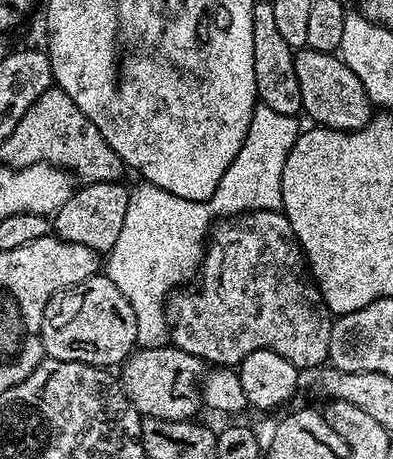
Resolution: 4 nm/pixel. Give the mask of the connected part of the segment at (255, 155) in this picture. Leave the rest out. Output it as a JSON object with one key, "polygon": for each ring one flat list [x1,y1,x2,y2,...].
{"polygon":[[257,105,252,110,250,129,246,133,246,141,242,141,242,149,238,149,238,157,234,157,218,189,206,201,186,201,186,197,174,197,174,193,166,193,166,189,158,189,158,185,143,181,137,182,137,187,129,190,122,233,118,233,118,241,114,241,106,255,106,274,114,285,118,285,118,289,122,289,122,297,126,297,126,301,130,301,130,309,134,309,134,321,138,324,137,348,162,347,169,342,166,314,168,296,197,278,200,264,204,261,206,240,217,217,235,217,249,211,278,211,283,208,282,168,286,165,286,157,290,157,294,141,298,141,300,136,300,121,295,115,277,113,274,109]]}

